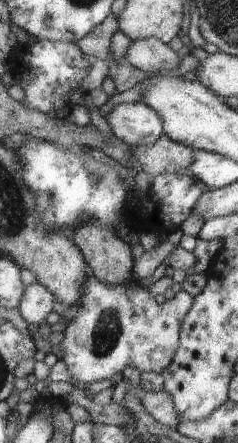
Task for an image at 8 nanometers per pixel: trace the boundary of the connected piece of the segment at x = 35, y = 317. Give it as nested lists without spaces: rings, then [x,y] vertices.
[[[34,282],[24,288],[22,300],[16,308],[26,322],[38,324],[46,321],[48,314],[53,312],[56,301],[55,294],[38,282]]]

